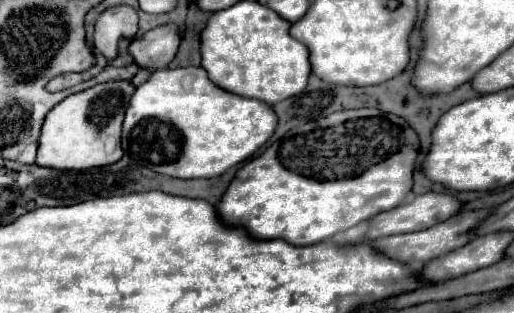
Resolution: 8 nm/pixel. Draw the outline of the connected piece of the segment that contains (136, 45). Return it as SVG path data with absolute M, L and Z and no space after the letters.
M163 26L145 32L139 40L131 40L129 54L139 68L159 70L165 68L177 54L179 34L173 26Z

